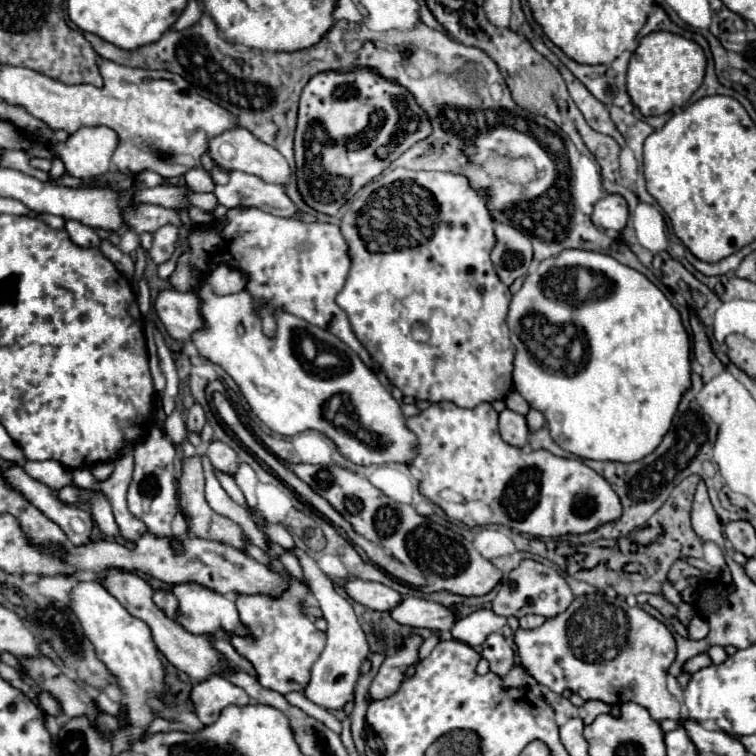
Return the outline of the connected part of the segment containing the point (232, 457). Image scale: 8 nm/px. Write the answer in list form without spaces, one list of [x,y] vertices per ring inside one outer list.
[[[211,440],[207,446],[207,456],[217,470],[233,474],[233,462],[237,462],[237,454],[231,446],[227,446],[219,440]]]

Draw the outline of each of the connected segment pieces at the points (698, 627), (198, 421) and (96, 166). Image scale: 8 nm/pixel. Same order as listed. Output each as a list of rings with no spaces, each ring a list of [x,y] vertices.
[[[693,616],[693,620],[691,620],[689,626],[687,626],[687,632],[689,632],[689,638],[701,640],[701,638],[707,634],[707,624],[703,622],[701,616]]]
[[[193,404],[187,412],[187,430],[193,430],[193,432],[199,432],[205,424],[205,412],[201,408],[201,404]]]
[[[105,126],[81,128],[69,136],[67,142],[53,144],[61,156],[67,174],[91,180],[109,172],[111,156],[119,144],[117,132]]]

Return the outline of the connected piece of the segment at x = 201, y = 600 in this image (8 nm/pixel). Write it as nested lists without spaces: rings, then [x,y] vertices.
[[[183,582],[183,584],[175,584],[173,586],[173,594],[179,600],[179,614],[177,614],[177,622],[187,628],[191,634],[197,636],[217,636],[221,632],[221,636],[251,636],[251,632],[247,630],[245,624],[241,624],[239,614],[237,614],[237,606],[231,598],[201,586],[197,582]]]

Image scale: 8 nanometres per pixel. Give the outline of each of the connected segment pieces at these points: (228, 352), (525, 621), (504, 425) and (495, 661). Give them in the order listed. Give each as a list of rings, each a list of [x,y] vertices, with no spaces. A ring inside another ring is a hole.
[[[207,282],[195,290],[203,298],[201,312],[207,320],[207,328],[193,334],[193,344],[197,346],[199,354],[207,360],[219,364],[241,388],[243,396],[247,398],[251,410],[263,420],[273,432],[281,436],[295,436],[305,430],[319,430],[329,436],[339,452],[361,466],[369,464],[409,464],[417,456],[417,436],[407,428],[407,420],[401,412],[401,404],[391,396],[391,392],[377,380],[375,372],[363,364],[363,360],[341,342],[337,336],[321,330],[317,326],[309,326],[305,320],[285,314],[283,310],[277,312],[277,336],[265,338],[261,332],[261,322],[255,316],[257,300],[247,292],[241,290],[239,294],[231,296],[217,296]],[[237,326],[245,326],[245,334],[239,334]],[[303,340],[311,340],[317,354],[329,352],[333,354],[331,364],[321,368],[315,364],[315,356],[307,356],[303,352]],[[335,394],[347,394],[353,410],[357,414],[359,424],[375,434],[373,444],[365,444],[353,438],[345,430],[327,430],[333,426],[323,416],[325,404]]]
[[[527,614],[527,616],[519,618],[519,626],[525,628],[525,630],[537,628],[537,626],[541,626],[543,622],[545,622],[545,618],[543,618],[543,616],[537,616],[537,614]]]
[[[503,410],[499,414],[499,430],[501,430],[501,438],[517,448],[523,448],[529,440],[529,426],[527,426],[527,418],[513,412],[513,410]]]
[[[489,634],[489,638],[481,646],[481,656],[489,660],[491,672],[497,676],[505,676],[515,664],[515,652],[511,644],[503,638],[503,634]]]

